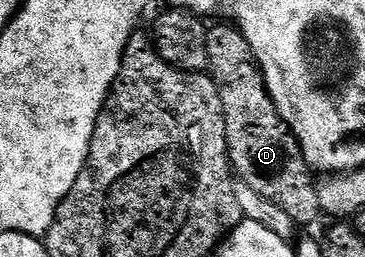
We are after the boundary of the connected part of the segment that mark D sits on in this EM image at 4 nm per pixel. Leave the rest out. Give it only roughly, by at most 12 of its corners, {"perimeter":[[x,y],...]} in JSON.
{"perimeter":[[235,24],[208,29],[235,176],[297,226],[317,182]]}

